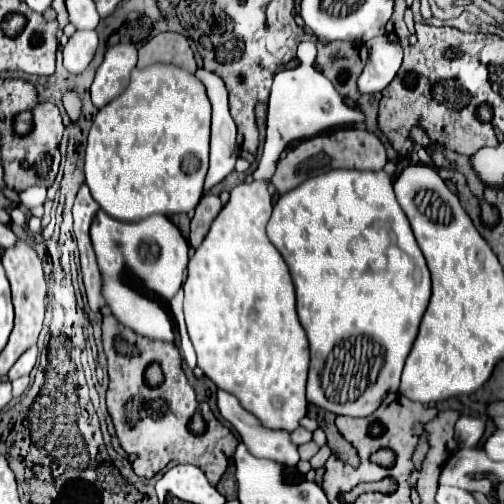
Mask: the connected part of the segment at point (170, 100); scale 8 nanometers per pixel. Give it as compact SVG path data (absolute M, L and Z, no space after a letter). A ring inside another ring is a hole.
M172 64L134 70L128 88L94 116L86 146L86 184L100 208L122 222L138 222L154 214L192 214L204 192L208 170L210 102L202 82Z

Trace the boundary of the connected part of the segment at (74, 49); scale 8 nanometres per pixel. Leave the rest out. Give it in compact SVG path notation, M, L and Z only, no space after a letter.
M76 30L64 46L64 68L72 74L80 74L90 64L99 44L94 30Z

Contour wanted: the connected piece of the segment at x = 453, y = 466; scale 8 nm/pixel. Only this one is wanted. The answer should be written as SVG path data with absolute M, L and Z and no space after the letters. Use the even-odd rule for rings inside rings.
M482 446L457 450L444 465L439 485L449 485L464 489L466 476L474 476L478 472L488 472L488 456Z

